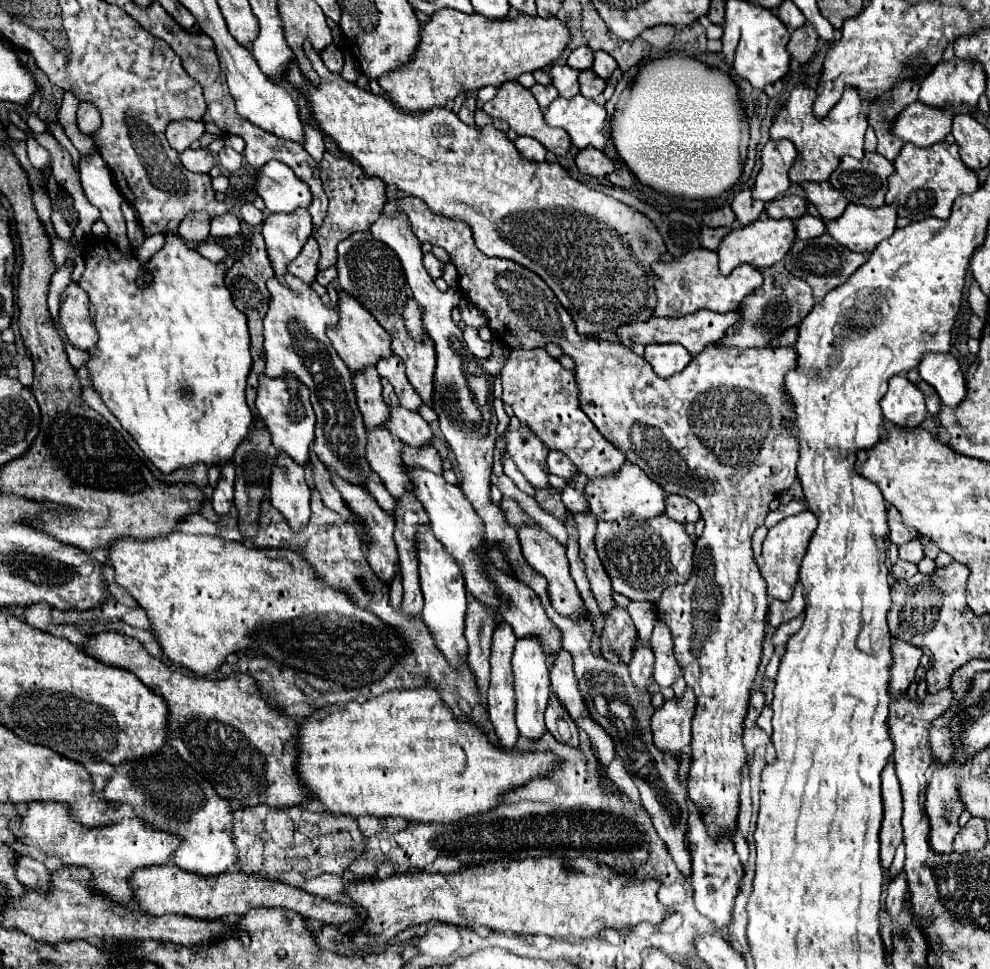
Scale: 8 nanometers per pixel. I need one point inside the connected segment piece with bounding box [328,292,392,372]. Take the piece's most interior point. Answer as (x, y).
(360, 341)

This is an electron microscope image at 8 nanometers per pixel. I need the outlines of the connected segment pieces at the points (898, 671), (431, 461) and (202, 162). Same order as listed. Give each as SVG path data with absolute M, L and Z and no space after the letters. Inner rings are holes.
M892 640L892 654L894 654L894 666L892 666L892 682L890 682L890 694L894 700L900 700L904 692L908 692L910 684L914 682L916 668L920 666L922 650L904 644L904 640Z
M404 446L402 460L408 466L420 466L434 474L442 474L442 458L436 452L436 448L424 448L424 452L412 452L412 448Z
M188 148L180 154L180 162L190 170L190 172L196 172L196 174L208 174L210 168L214 166L214 156L210 150L206 148Z

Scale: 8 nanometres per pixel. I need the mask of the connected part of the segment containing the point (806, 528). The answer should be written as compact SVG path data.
M804 510L796 516L788 516L782 522L778 522L774 528L768 530L768 536L762 544L762 562L760 562L760 572L762 578L768 584L768 594L778 600L790 600L794 586L798 582L798 572L800 572L800 562L806 554L808 542L812 538L812 532L816 530L816 516L812 512Z

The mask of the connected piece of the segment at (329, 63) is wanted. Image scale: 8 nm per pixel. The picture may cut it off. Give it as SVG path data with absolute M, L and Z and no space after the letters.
M330 44L328 48L324 48L324 54L320 54L322 60L324 60L324 66L334 72L334 74L340 74L342 72L342 66L344 66L344 56L342 52L338 50L338 46Z

